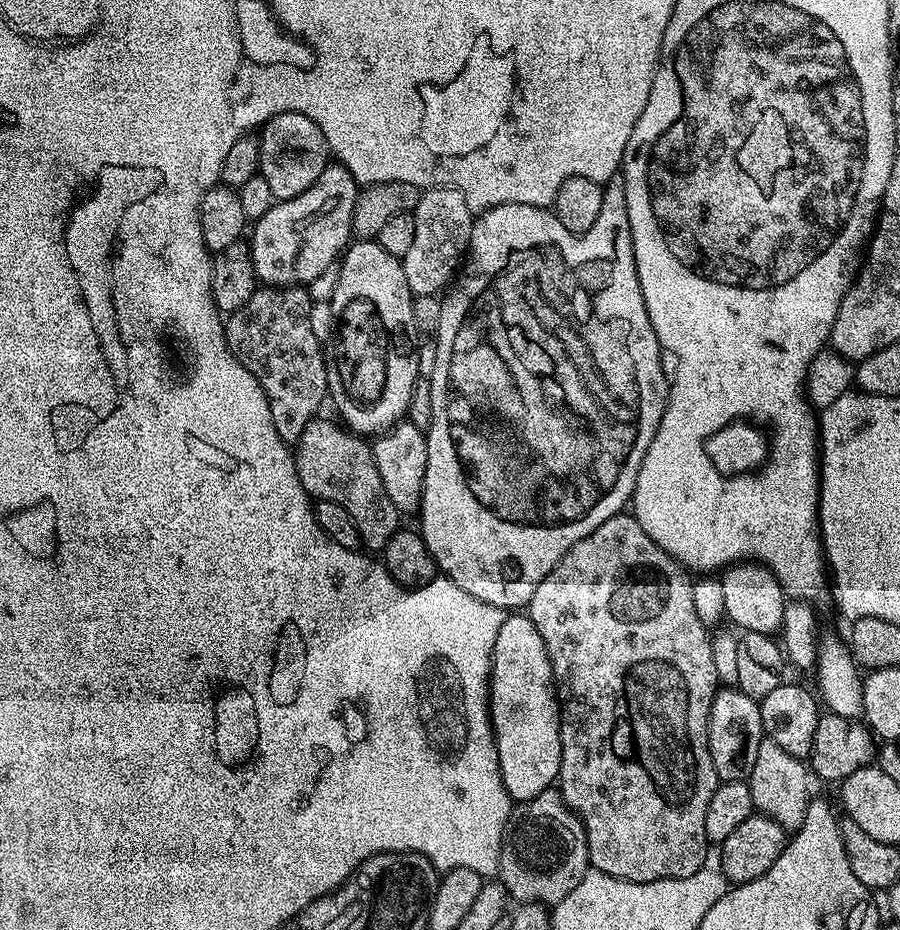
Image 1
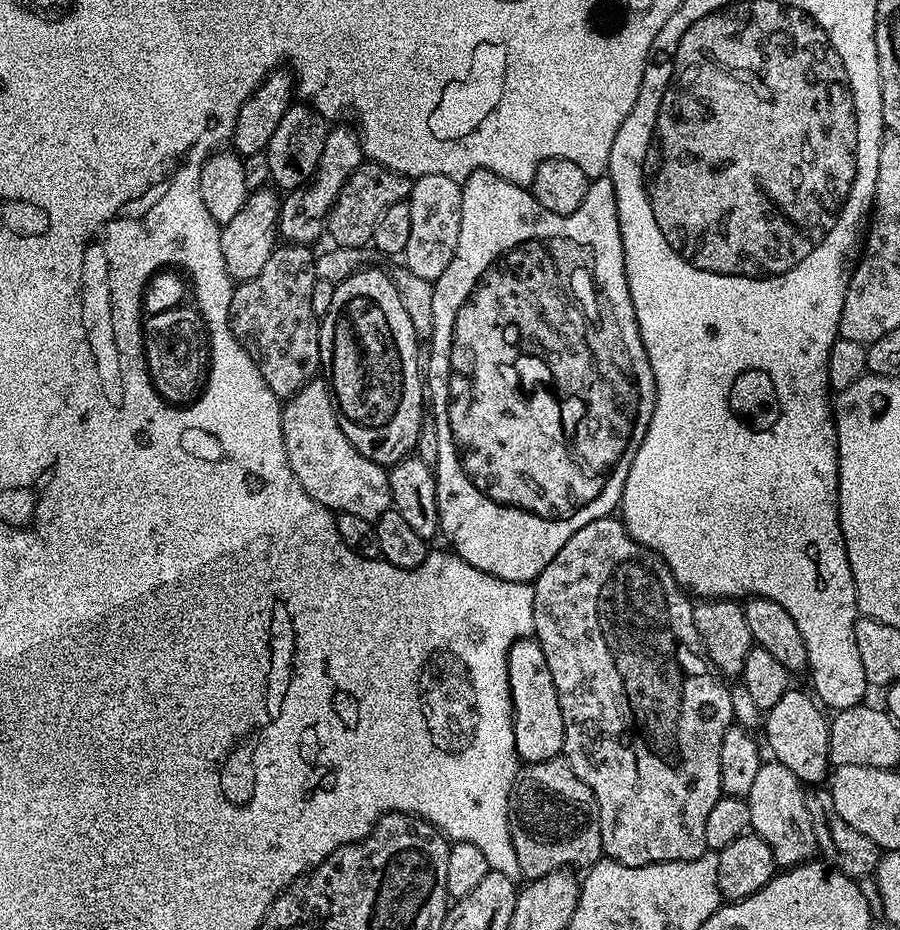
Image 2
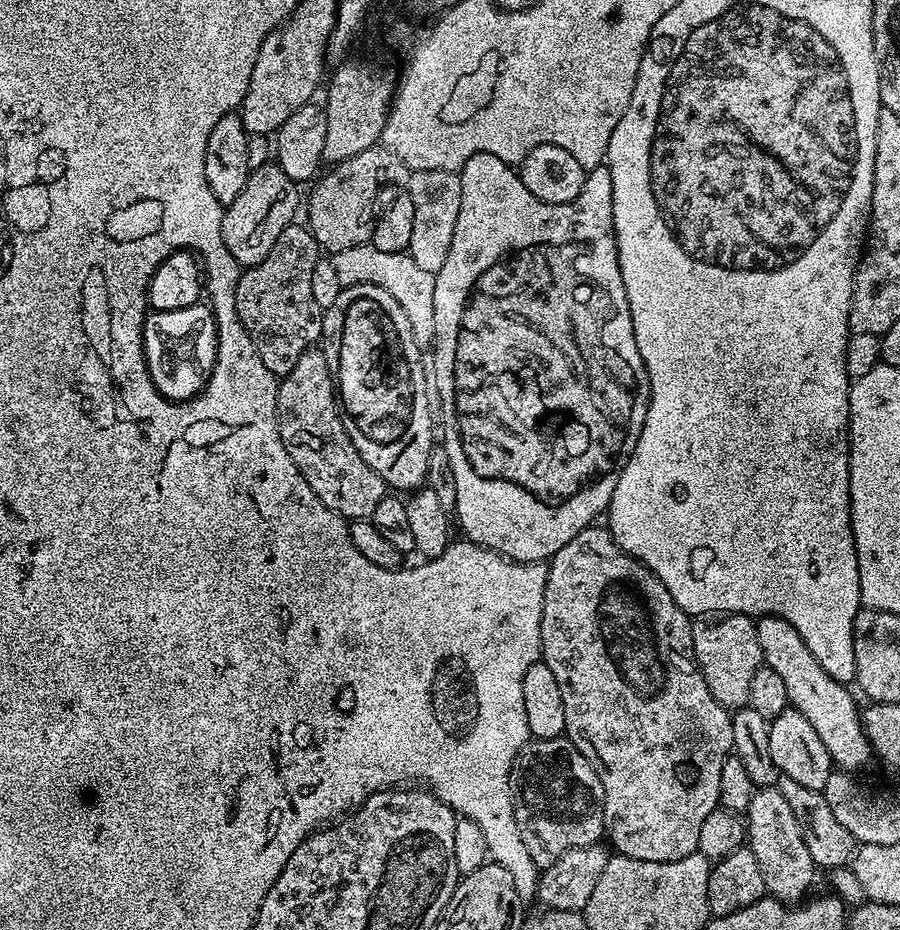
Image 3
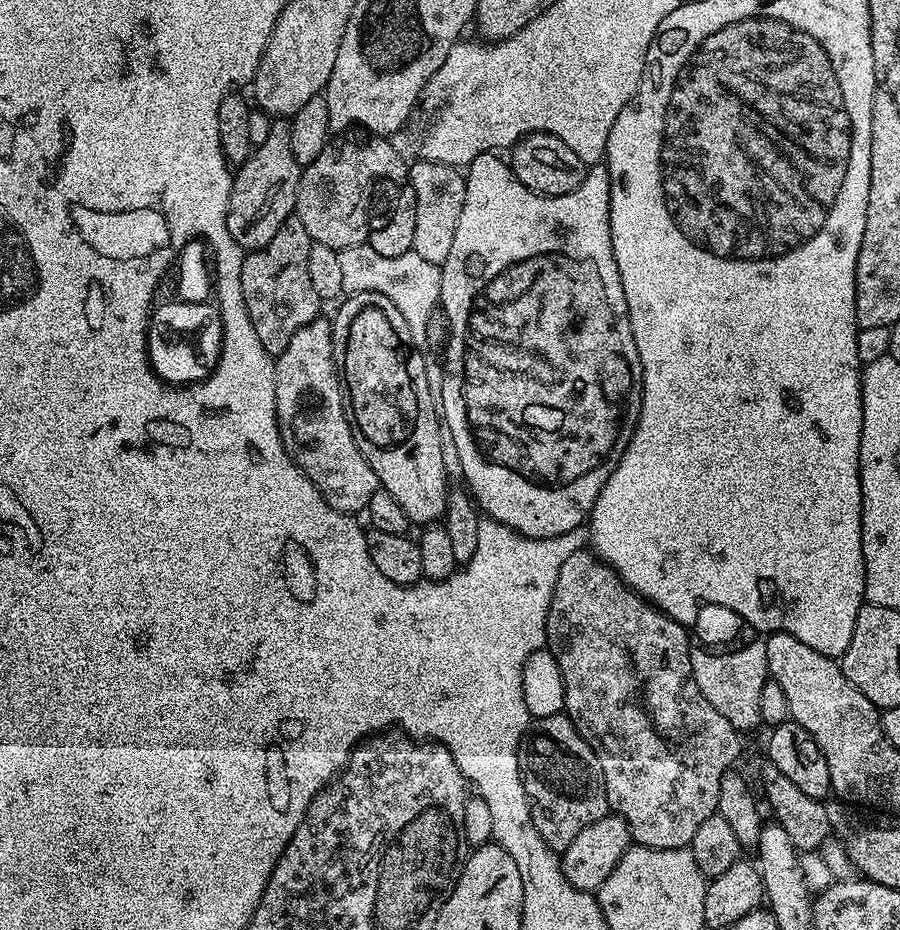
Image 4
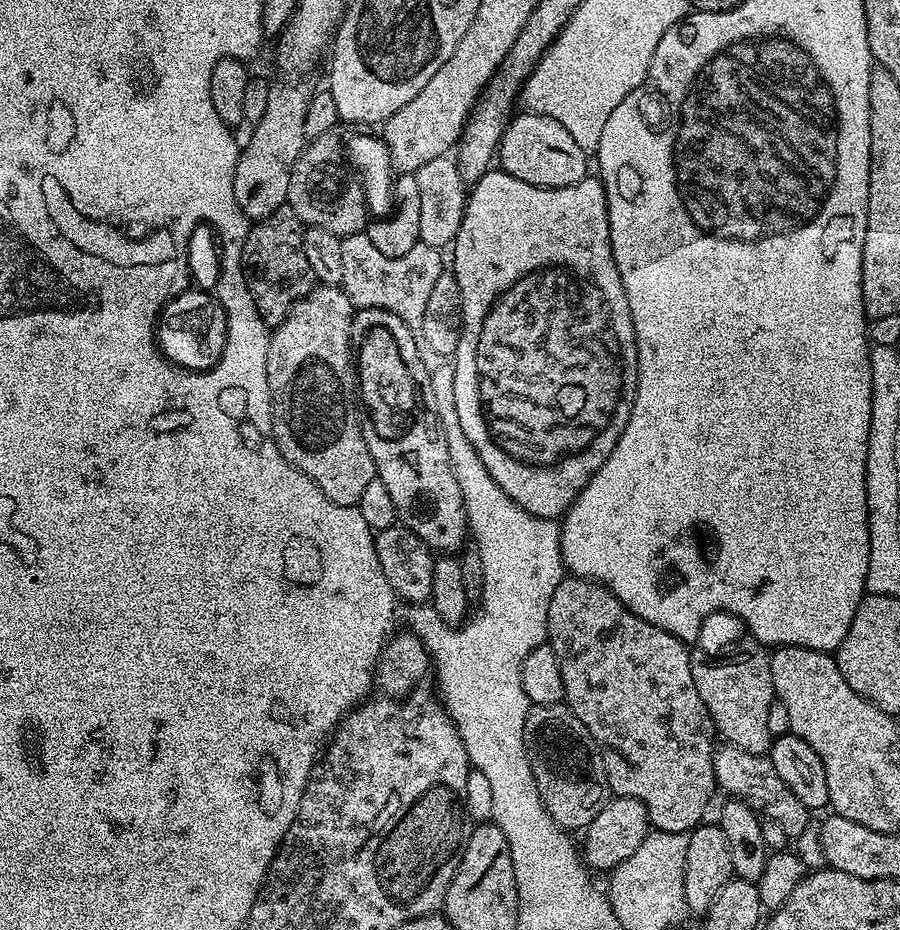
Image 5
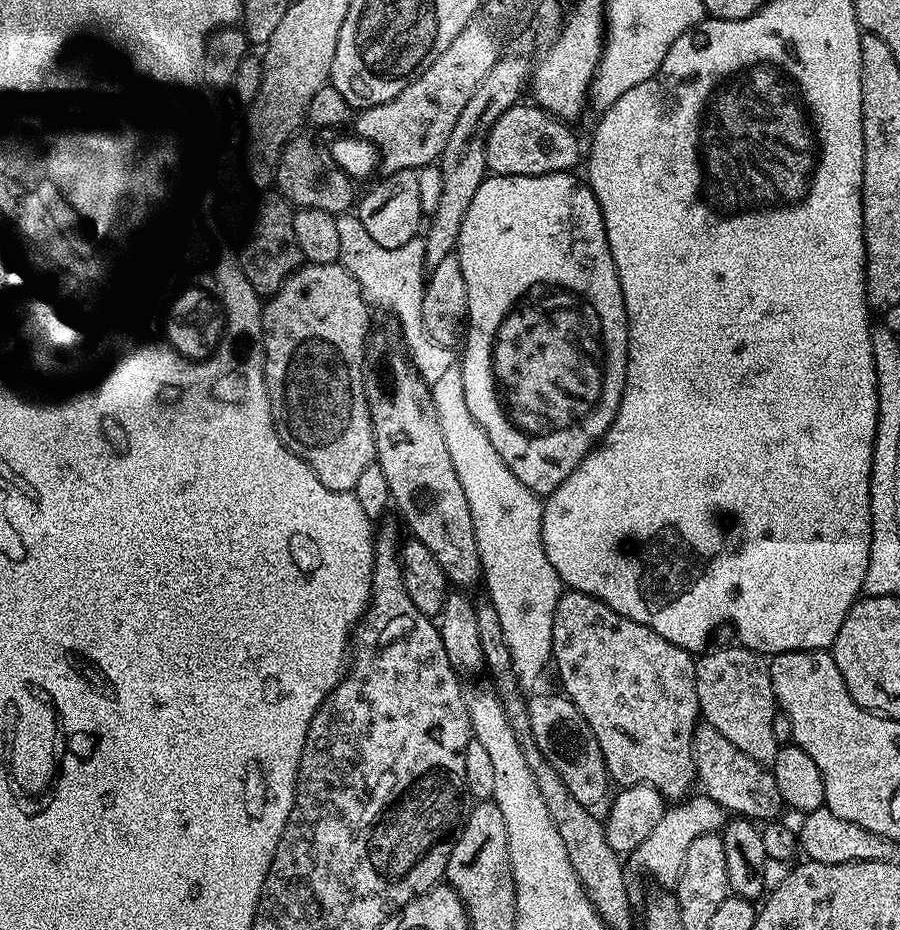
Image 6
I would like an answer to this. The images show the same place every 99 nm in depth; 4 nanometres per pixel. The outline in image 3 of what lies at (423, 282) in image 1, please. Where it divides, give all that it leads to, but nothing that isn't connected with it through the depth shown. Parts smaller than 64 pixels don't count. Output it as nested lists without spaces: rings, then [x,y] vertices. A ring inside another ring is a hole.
[[[446,170],[413,172],[406,185],[406,195],[414,202],[414,231],[410,234],[406,252],[418,266],[436,273],[446,263],[450,242],[454,242],[454,222],[462,206],[462,182],[459,175]]]

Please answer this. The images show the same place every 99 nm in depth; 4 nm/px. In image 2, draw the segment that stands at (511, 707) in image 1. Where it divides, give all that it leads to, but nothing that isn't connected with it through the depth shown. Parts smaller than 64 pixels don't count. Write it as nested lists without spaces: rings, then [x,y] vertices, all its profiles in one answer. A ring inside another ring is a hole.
[[[525,638],[510,650],[508,681],[517,757],[524,764],[557,759],[564,750],[562,706],[558,706],[558,690],[554,690],[554,678],[550,678],[550,666],[546,666],[546,654],[542,654],[535,639]]]

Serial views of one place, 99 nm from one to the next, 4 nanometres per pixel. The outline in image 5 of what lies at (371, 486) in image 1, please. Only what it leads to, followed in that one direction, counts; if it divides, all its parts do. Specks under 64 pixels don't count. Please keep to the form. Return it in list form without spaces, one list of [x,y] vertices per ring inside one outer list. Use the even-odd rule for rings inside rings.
[[[317,283],[292,305],[281,324],[271,329],[266,354],[266,382],[272,395],[272,437],[290,466],[310,478],[339,508],[357,507],[366,485],[377,479],[358,415],[358,364],[354,359],[354,305],[344,289]]]

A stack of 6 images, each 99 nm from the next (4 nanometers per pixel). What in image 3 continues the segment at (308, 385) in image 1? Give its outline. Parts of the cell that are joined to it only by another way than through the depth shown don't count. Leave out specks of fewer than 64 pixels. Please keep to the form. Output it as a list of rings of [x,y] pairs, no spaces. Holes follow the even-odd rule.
[[[293,222],[278,234],[278,242],[270,246],[270,254],[262,258],[252,268],[244,268],[240,274],[238,290],[236,291],[236,309],[238,318],[250,334],[250,342],[254,342],[254,350],[258,350],[258,358],[270,370],[272,375],[282,378],[294,370],[298,358],[302,358],[305,350],[313,347],[317,343],[316,339],[324,332],[325,309],[314,302],[314,293],[311,280],[314,275],[314,266],[322,258],[322,249],[320,243],[312,237],[312,232],[303,223]]]

